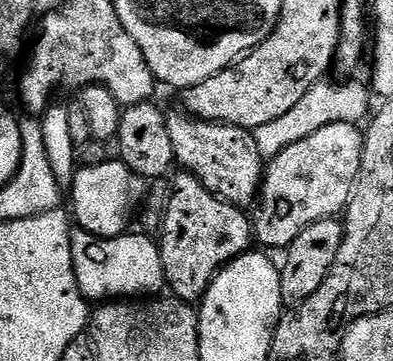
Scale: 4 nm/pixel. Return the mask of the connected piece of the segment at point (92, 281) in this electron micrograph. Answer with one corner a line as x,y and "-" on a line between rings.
79,227
71,230
73,269
78,288
88,301
96,303
111,299
152,297
165,290
166,274
159,244
144,235
134,234
101,239

